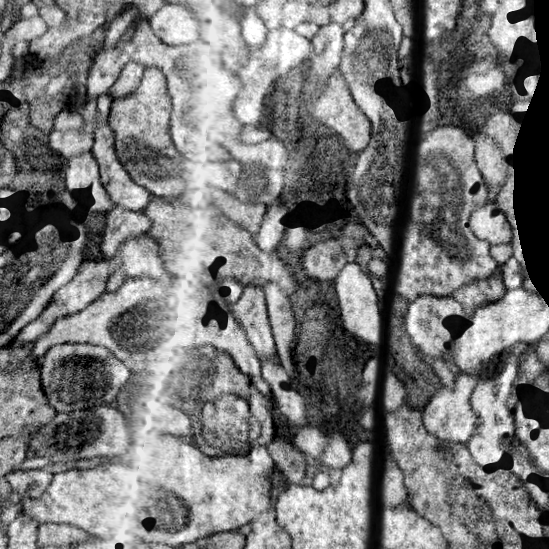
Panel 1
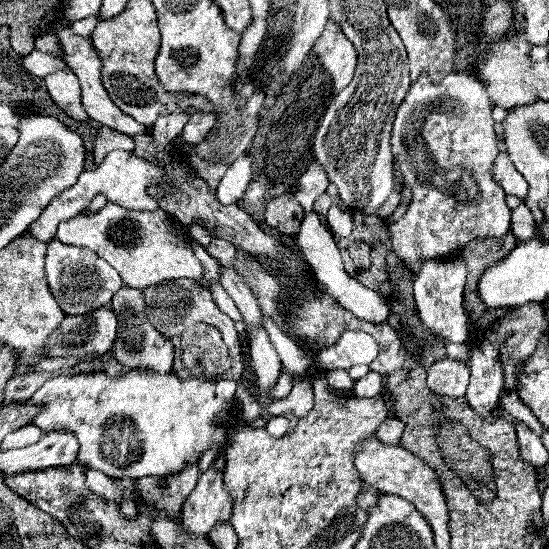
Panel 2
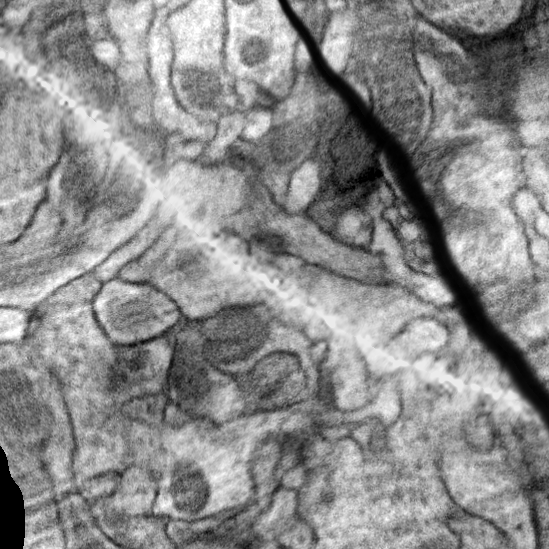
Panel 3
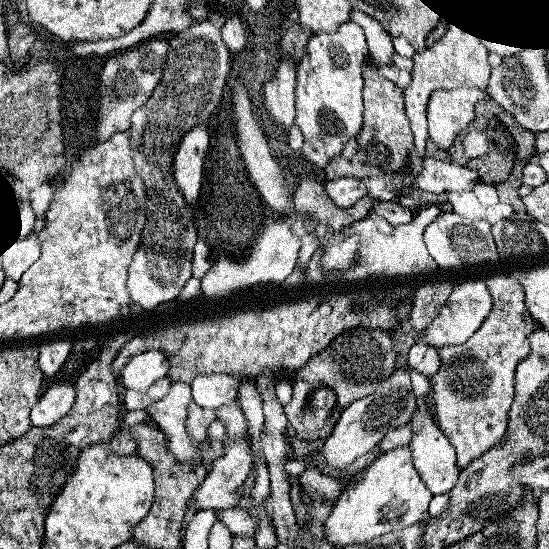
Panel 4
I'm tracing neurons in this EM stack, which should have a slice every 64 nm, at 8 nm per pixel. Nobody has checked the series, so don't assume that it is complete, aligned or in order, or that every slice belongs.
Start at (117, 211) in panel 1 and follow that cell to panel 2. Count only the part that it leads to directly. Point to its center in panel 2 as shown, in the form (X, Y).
(107, 139)

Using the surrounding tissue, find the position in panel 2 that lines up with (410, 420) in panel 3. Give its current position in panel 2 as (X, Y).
(322, 416)

